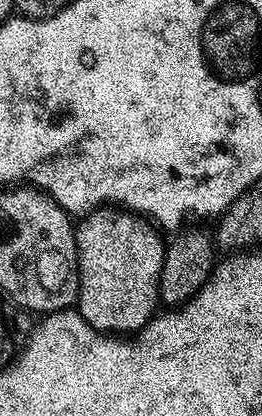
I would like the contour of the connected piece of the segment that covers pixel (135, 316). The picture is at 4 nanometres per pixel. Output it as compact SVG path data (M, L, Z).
M102 206L76 225L77 291L76 311L95 330L106 334L135 334L152 320L159 308L160 271L165 258L166 241L150 221L116 206Z

